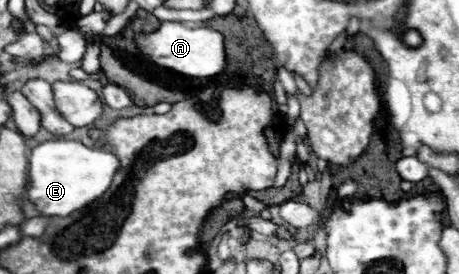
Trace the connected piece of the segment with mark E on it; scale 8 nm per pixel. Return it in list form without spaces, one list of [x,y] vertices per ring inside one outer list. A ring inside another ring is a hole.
[[[55,138],[37,144],[29,156],[29,188],[27,200],[45,216],[69,216],[73,210],[85,208],[97,200],[111,184],[119,160],[115,154],[101,148],[87,148],[81,142]]]

